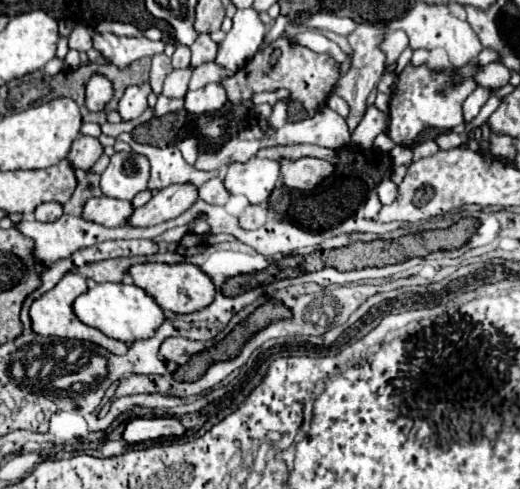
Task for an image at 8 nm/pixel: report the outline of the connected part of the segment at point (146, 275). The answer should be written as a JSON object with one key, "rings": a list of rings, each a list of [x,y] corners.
{"rings":[[[140,263],[128,269],[128,275],[134,279],[134,285],[144,289],[154,301],[172,313],[194,313],[214,301],[214,285],[206,273],[190,263]]]}

